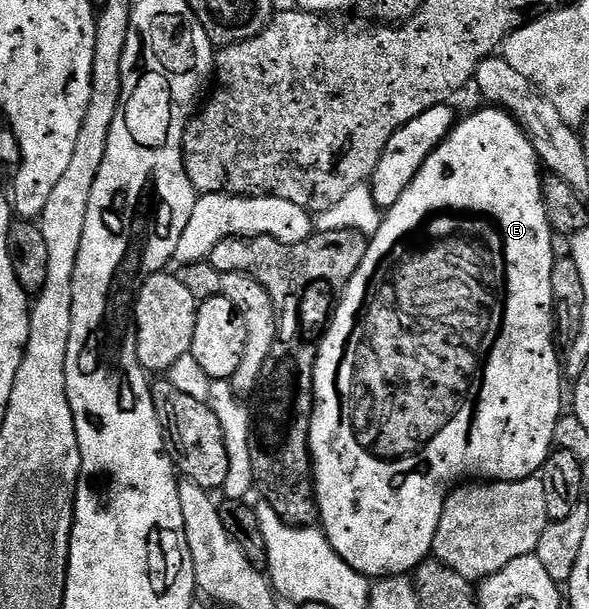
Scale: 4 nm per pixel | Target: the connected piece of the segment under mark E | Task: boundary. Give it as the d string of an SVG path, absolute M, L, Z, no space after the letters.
M485 108L489 110L477 110L469 114L465 119L458 121L452 132L444 138L427 156L421 171L411 180L407 192L399 196L399 200L390 210L384 211L379 232L375 232L369 238L367 256L363 256L363 264L351 276L351 280L345 289L345 295L341 298L340 304L334 310L328 330L325 331L319 345L316 347L317 362L313 366L313 419L311 420L311 436L309 437L309 450L313 453L313 480L317 487L317 513L319 515L319 526L325 538L335 548L335 552L344 560L348 566L355 568L370 580L383 578L396 578L398 576L409 576L416 571L422 562L426 561L433 553L435 544L435 532L439 532L439 516L443 516L443 508L448 500L451 491L458 484L466 480L488 480L491 482L510 482L511 480L523 480L540 475L543 464L549 458L554 449L553 437L555 436L555 424L563 413L561 407L561 378L563 379L563 362L557 358L558 343L555 341L555 319L553 316L553 293L551 292L551 268L555 261L551 250L551 236L553 229L549 226L545 202L541 198L541 175L543 167L537 161L537 153L531 144L531 140L525 135L524 128L517 123L516 118L508 110L500 108Z

